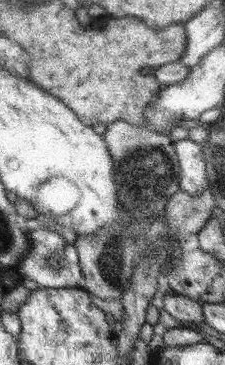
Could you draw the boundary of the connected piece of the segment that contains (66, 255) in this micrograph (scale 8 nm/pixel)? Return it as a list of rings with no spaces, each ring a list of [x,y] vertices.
[[[43,224],[34,230],[27,231],[29,237],[29,250],[16,266],[17,272],[24,278],[37,282],[39,286],[47,288],[73,288],[81,287],[83,273],[78,259],[78,249],[63,239],[51,225]]]

